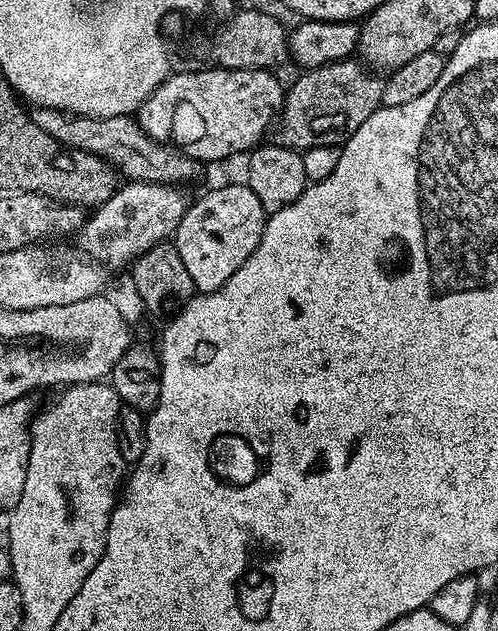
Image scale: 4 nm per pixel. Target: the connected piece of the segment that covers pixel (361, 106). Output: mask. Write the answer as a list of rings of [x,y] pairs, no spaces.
[[[357,58],[341,59],[323,67],[312,67],[303,70],[301,74],[284,91],[282,110],[276,120],[277,142],[281,146],[293,147],[300,152],[320,145],[338,147],[382,106],[383,76]]]

